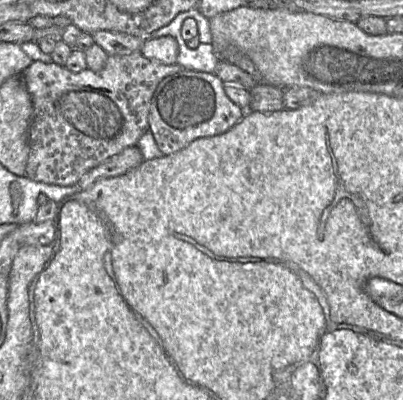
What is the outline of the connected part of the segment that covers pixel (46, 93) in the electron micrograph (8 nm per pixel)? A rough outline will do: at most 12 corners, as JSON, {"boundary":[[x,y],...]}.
{"boundary":[[32,61],[25,176],[72,186],[148,131],[183,69]]}

